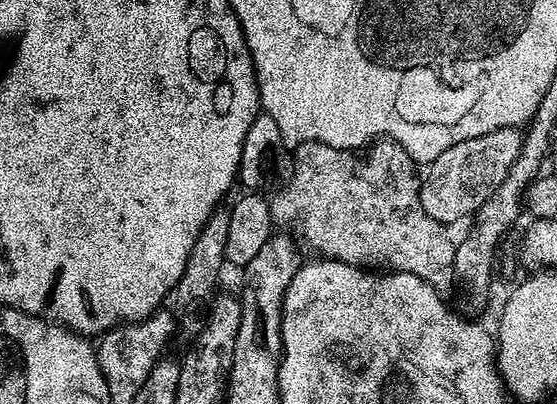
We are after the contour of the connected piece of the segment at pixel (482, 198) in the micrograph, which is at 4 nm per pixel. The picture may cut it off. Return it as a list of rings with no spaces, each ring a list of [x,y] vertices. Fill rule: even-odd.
[[[520,128],[496,129],[482,137],[463,139],[463,143],[455,143],[443,151],[443,155],[428,162],[426,171],[421,177],[421,202],[423,211],[431,215],[443,226],[453,227],[456,221],[472,218],[477,210],[495,195],[495,187],[507,179],[515,159],[519,159],[519,151],[523,133]]]

